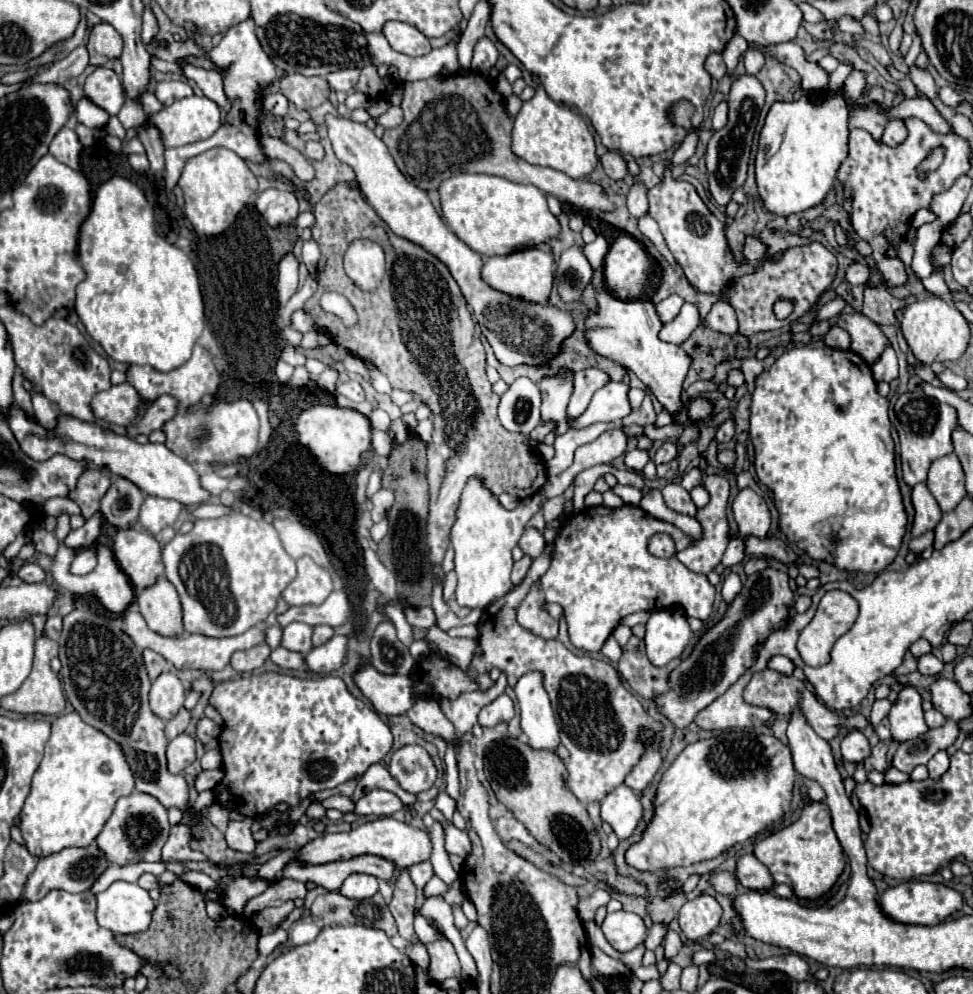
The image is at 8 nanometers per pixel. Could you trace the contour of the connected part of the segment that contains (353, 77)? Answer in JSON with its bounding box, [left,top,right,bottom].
[326,68,360,92]

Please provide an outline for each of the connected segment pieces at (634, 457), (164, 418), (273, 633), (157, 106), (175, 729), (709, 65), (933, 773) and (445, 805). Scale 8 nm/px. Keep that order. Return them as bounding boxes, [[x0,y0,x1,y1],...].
[[624,448,650,472],[128,394,178,436],[264,626,282,648],[142,92,164,114],[166,708,192,740],[706,54,726,80],[928,750,950,780],[436,792,456,820]]

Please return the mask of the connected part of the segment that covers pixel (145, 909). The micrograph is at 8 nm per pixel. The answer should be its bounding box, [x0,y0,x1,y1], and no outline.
[96,882,154,934]

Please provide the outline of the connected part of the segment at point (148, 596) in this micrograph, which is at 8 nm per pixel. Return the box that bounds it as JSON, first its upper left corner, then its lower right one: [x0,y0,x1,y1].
[136,578,184,638]

